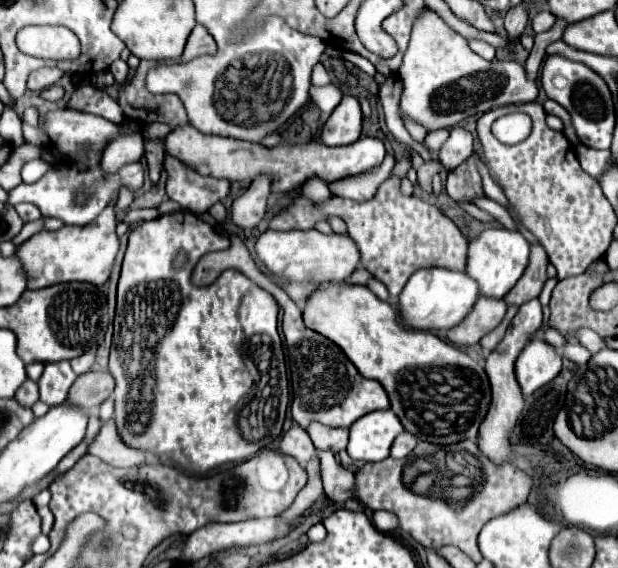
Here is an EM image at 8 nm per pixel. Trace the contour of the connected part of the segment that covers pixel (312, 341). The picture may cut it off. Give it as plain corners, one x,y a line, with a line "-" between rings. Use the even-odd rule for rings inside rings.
281,296
279,304
283,306
281,328
291,366
291,416
295,422
299,422
303,428
307,428
313,420
327,426
349,426
349,422
355,422
373,410
389,408
389,398
383,386
377,380
363,378
337,344
307,328
303,322
303,310
291,298

